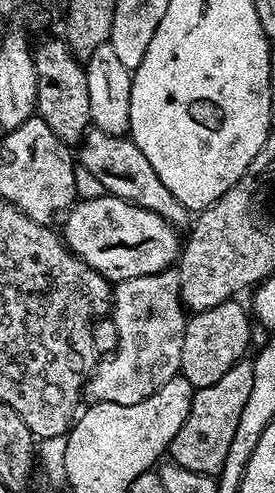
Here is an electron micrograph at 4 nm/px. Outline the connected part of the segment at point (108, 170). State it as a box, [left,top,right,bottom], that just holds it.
[79,128,190,227]

